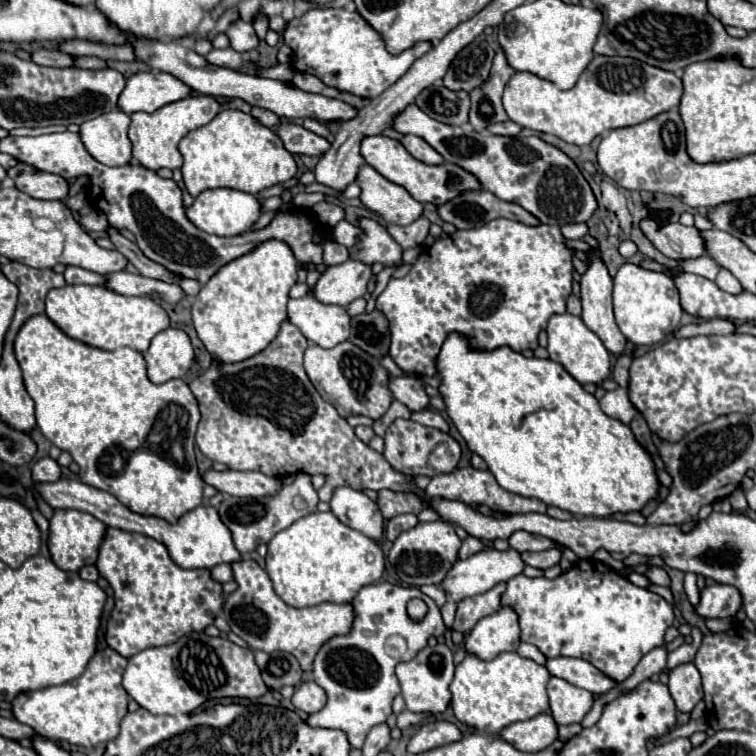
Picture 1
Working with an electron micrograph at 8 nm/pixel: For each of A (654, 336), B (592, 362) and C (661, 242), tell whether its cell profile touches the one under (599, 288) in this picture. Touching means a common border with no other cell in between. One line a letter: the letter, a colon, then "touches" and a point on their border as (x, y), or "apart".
A: touches (613, 310)
B: touches (596, 336)
C: apart

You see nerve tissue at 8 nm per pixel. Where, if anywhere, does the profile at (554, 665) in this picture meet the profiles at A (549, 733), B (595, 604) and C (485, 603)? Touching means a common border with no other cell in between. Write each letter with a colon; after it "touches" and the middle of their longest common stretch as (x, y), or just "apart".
A: apart
B: touches (588, 662)
C: apart

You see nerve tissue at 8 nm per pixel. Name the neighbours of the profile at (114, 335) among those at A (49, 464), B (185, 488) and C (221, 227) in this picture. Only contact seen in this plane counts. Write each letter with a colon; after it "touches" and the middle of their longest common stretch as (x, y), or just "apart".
A: apart
B: touches (85, 342)
C: apart

